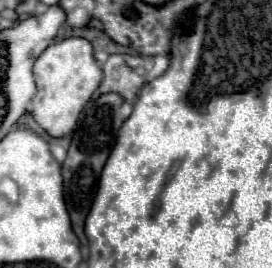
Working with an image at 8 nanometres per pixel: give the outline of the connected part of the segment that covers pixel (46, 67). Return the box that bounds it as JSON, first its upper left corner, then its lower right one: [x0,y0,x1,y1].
[30,37,102,137]

